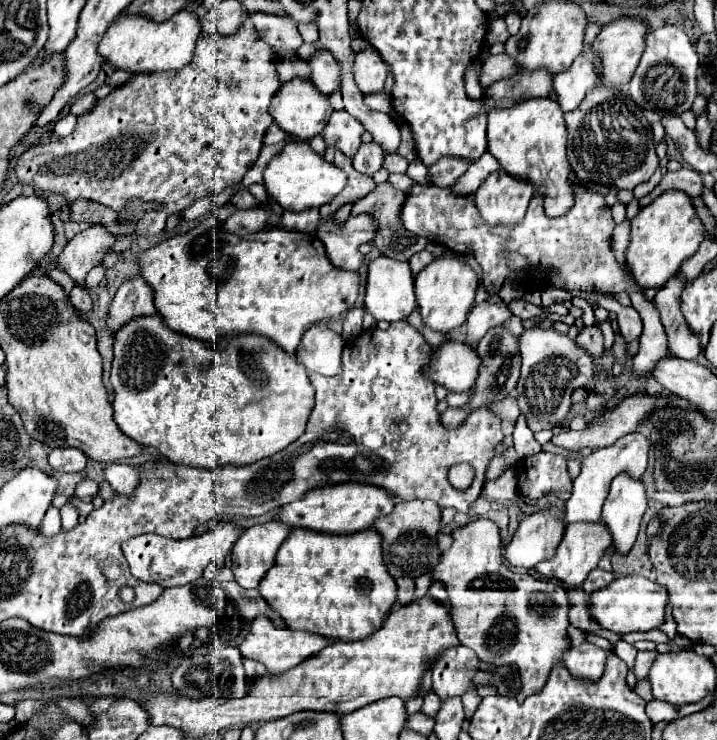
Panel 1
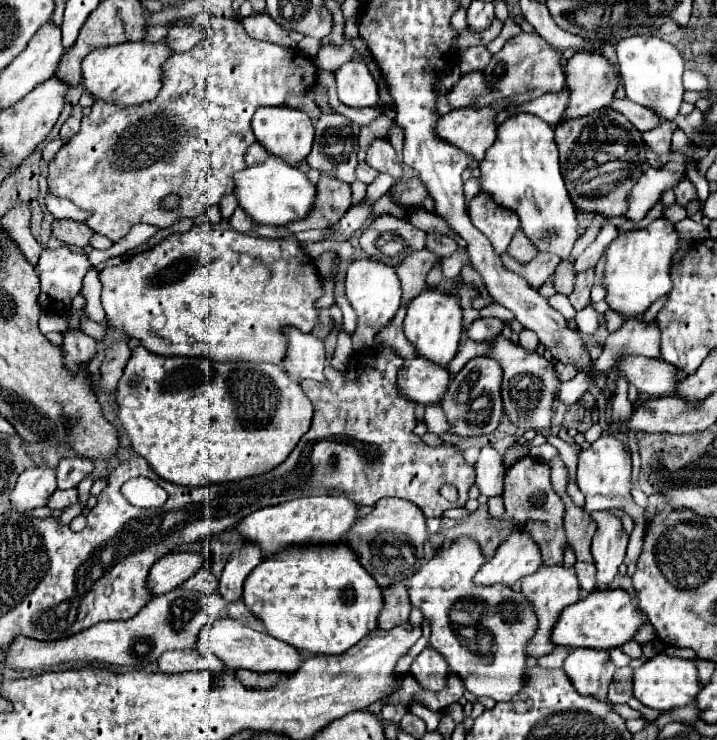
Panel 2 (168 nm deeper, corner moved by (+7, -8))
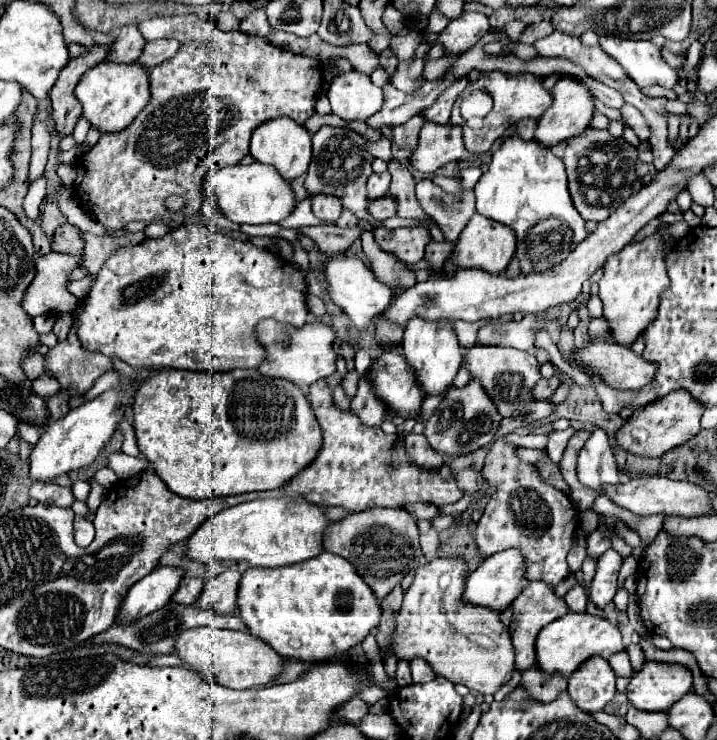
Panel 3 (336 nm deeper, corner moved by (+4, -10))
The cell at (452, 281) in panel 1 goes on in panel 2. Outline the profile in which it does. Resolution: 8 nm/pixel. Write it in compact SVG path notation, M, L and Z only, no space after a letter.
M425 288L417 298L413 298L409 302L407 308L407 316L405 316L405 324L403 324L403 332L407 336L407 340L415 346L417 354L425 360L431 360L439 366L447 366L457 350L459 350L459 340L461 340L461 306L459 306L459 298L457 296L449 296L441 290L431 290Z

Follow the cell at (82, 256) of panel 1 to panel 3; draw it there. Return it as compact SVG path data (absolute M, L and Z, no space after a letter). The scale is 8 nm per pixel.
M50 252L36 260L36 276L26 290L24 310L28 316L72 314L76 296L68 292L70 272L82 264L82 256Z

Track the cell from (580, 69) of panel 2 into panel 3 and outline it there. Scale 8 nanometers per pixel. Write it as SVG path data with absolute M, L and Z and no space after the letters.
M562 76L556 82L556 86L552 88L552 94L554 94L554 102L544 112L544 116L540 116L540 122L538 122L538 128L534 134L534 138L538 142L542 142L544 146L554 146L556 142L562 142L570 136L582 134L590 126L590 120L594 118L594 112L596 112L594 96L590 94L588 86L574 76Z

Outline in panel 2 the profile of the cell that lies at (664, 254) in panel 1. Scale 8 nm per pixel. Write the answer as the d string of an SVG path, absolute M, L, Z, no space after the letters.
M663 218L653 220L643 230L633 230L625 236L619 236L607 248L605 262L605 302L617 314L627 318L639 318L643 312L661 296L671 292L669 268L673 262L673 254L679 248L679 234L675 226Z

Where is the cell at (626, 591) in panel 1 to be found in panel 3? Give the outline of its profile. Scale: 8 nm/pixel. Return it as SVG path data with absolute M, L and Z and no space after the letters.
M568 612L560 620L554 620L552 624L544 626L540 636L536 638L536 664L546 672L560 672L564 676L570 676L584 660L590 656L602 656L610 658L616 652L624 650L622 634L618 628L618 622L610 622L604 616L594 616L588 612Z

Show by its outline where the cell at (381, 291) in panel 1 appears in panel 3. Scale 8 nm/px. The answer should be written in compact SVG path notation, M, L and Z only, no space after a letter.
M334 256L326 262L326 274L328 274L328 282L330 282L330 288L328 288L328 294L332 298L332 302L336 306L340 306L348 316L350 320L354 322L354 326L364 332L368 328L368 324L380 316L388 304L392 302L394 298L394 290L380 282L378 276L372 272L370 266L366 266L360 258L356 256Z

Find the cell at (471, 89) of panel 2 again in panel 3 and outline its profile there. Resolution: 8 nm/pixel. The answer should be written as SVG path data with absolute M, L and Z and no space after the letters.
M468 76L456 80L452 86L448 86L436 100L434 106L426 108L424 110L424 118L430 120L430 122L436 122L436 124L446 124L450 120L450 112L452 112L452 106L456 102L456 98L464 92L464 88L470 84Z

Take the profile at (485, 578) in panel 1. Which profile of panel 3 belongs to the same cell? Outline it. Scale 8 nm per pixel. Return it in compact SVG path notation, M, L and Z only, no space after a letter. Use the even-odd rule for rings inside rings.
M434 558L432 562L420 566L414 574L414 580L410 584L410 588L406 590L404 594L404 602L402 602L402 608L400 608L400 614L398 614L398 632L396 632L396 638L394 638L394 652L400 660L412 660L412 658L424 658L438 676L444 676L448 678L450 682L454 684L462 684L466 688L470 688L472 692L480 692L482 696L494 696L504 684L510 682L512 678L512 672L514 672L514 648L512 648L512 636L508 632L508 626L502 626L500 622L500 612L492 610L492 608L484 608L484 606L476 606L476 604L468 604L464 602L462 594L464 594L464 584L466 584L466 572L468 572L468 566L466 566L466 560L464 558ZM448 578L448 588L442 590L440 586L440 580L446 580Z

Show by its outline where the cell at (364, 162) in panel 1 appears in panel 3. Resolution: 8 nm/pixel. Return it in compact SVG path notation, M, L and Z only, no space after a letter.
M382 172L382 174L372 174L368 178L368 198L380 198L384 194L388 194L388 186L390 186L390 174Z

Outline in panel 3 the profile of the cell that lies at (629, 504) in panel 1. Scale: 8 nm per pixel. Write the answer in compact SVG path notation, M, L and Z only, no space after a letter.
M606 550L596 564L596 576L590 584L590 598L598 608L604 608L616 594L618 572L624 558L616 550Z

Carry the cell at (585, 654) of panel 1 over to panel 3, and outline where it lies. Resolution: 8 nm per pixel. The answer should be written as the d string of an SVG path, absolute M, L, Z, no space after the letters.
M592 656L568 680L568 692L586 712L604 710L616 694L616 674L602 656Z

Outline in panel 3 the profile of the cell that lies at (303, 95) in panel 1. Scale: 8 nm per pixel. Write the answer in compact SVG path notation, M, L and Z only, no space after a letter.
M280 116L276 120L268 120L268 122L260 124L252 132L250 154L256 162L272 164L282 174L282 178L294 180L308 170L308 164L310 164L310 158L312 158L312 134L304 126L294 122L292 118Z

